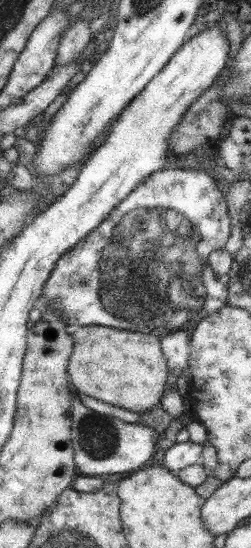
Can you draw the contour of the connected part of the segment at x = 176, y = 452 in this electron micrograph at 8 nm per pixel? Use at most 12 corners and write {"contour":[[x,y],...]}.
{"contour":[[175,443],[158,461],[172,475],[202,463],[203,446]]}

